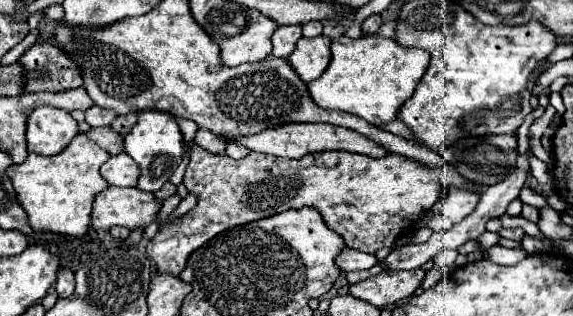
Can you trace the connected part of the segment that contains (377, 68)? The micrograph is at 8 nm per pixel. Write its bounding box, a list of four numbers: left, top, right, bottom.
[308,35,430,125]

